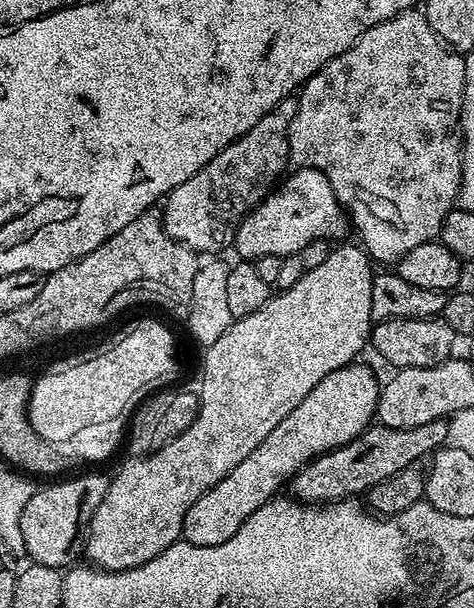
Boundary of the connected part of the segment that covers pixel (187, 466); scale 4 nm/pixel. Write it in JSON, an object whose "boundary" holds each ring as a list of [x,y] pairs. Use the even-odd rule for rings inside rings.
{"boundary":[[[360,244],[341,245],[338,249],[337,246],[330,248],[327,259],[323,263],[319,263],[319,267],[306,269],[303,279],[299,279],[299,283],[295,283],[295,287],[280,290],[276,295],[270,296],[267,304],[259,307],[259,311],[255,311],[255,315],[236,318],[232,327],[223,331],[223,335],[219,335],[219,339],[215,339],[215,343],[208,345],[204,350],[205,366],[201,369],[201,387],[199,387],[200,405],[194,422],[179,436],[169,438],[161,449],[155,450],[149,456],[133,457],[127,460],[129,462],[117,474],[112,474],[107,495],[103,495],[103,503],[99,503],[89,524],[83,550],[84,556],[86,558],[89,556],[94,561],[90,562],[98,570],[118,573],[124,569],[134,569],[155,559],[155,555],[167,551],[167,547],[182,540],[183,519],[187,515],[187,511],[191,511],[191,503],[195,503],[195,499],[199,499],[199,495],[211,491],[211,487],[215,487],[215,483],[219,483],[219,479],[231,475],[231,471],[235,471],[235,467],[239,467],[239,463],[243,463],[243,459],[247,459],[247,455],[251,455],[251,451],[255,451],[255,447],[259,447],[259,443],[263,443],[263,439],[267,439],[267,435],[271,435],[271,431],[275,431],[275,427],[279,423],[283,423],[283,419],[287,419],[287,415],[291,415],[291,411],[295,411],[295,407],[299,407],[299,403],[303,403],[303,399],[307,399],[307,395],[311,395],[311,391],[315,391],[315,387],[324,377],[331,375],[331,371],[335,371],[339,367],[354,364],[360,358],[357,356],[370,344],[371,330],[375,324],[371,315],[371,283],[374,276],[374,262]]]}

